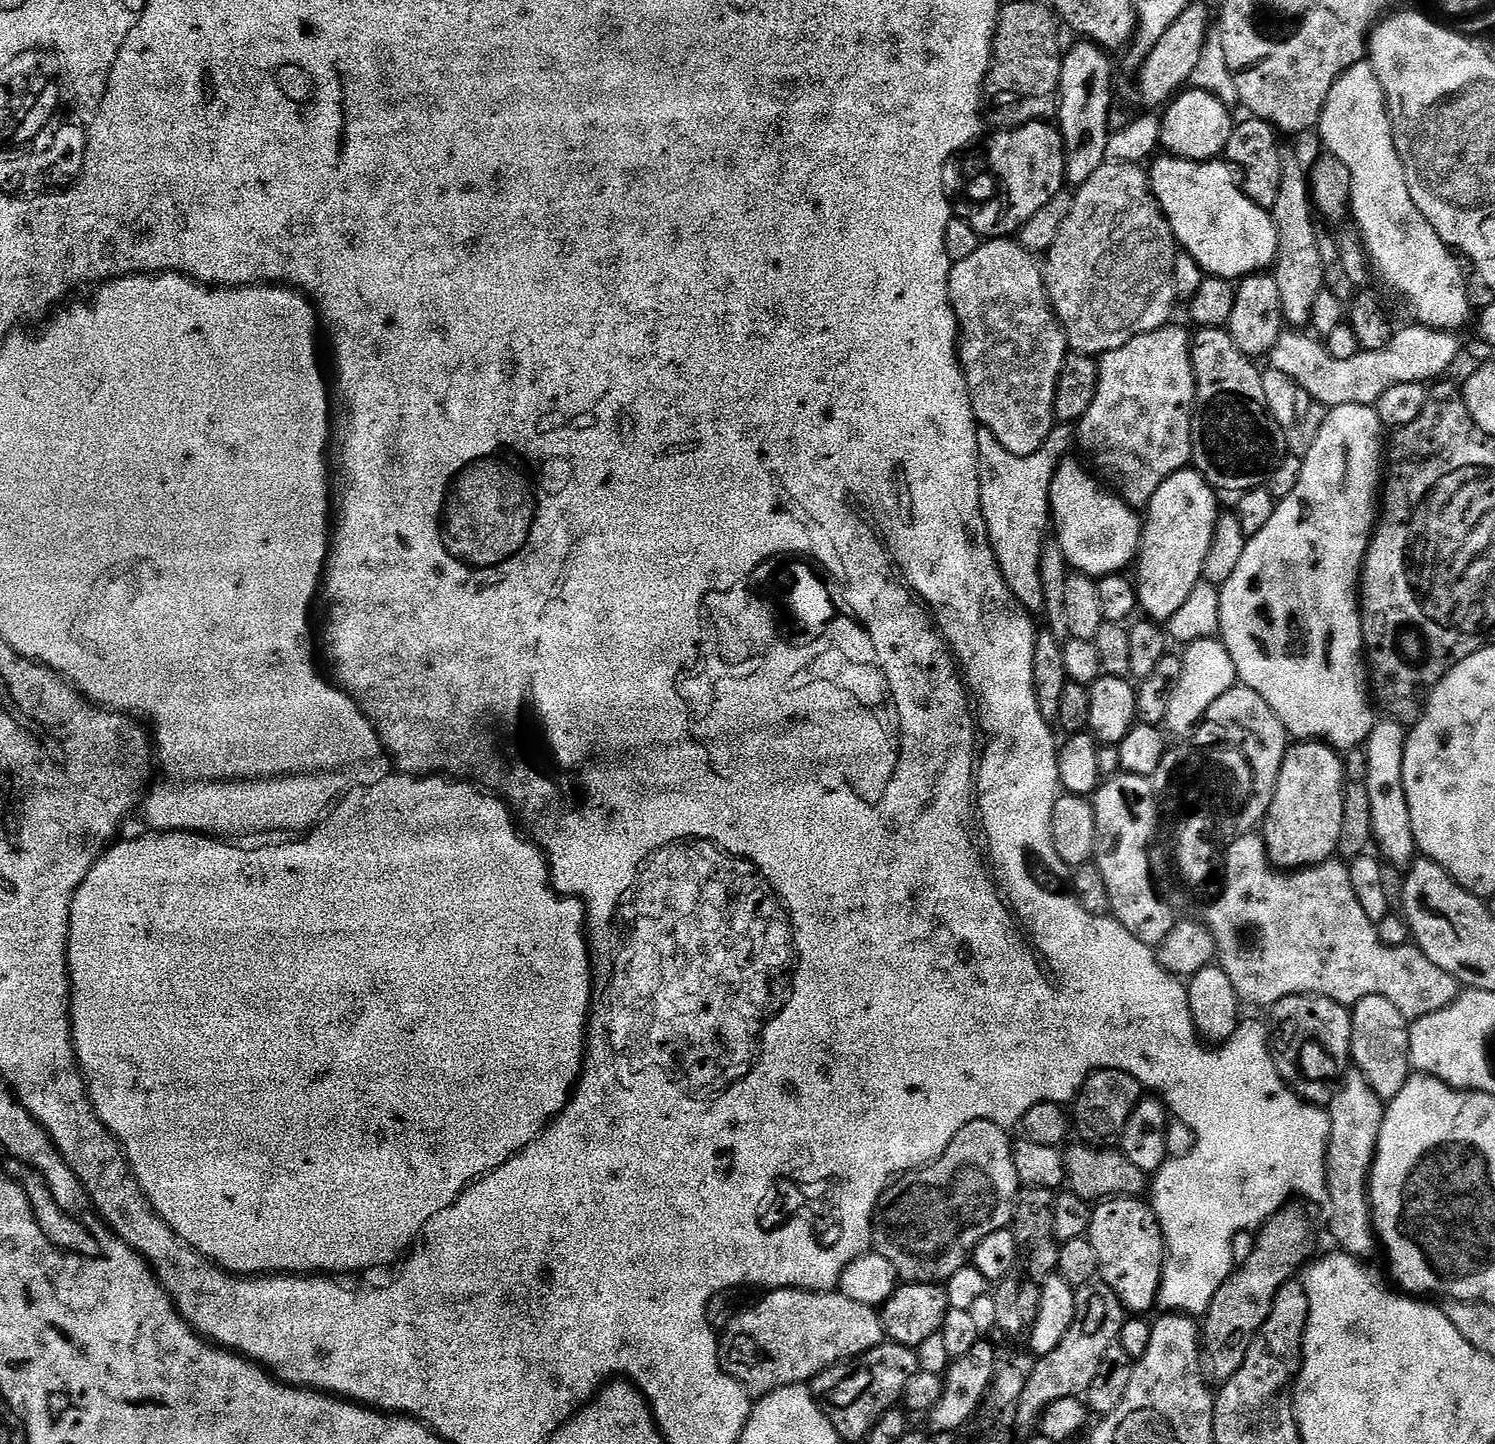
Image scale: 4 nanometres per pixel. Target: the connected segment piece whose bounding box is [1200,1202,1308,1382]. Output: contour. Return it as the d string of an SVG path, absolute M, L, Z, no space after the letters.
M1296 1202L1285 1204L1260 1225L1255 1233L1255 1242L1250 1258L1246 1258L1244 1264L1239 1265L1226 1282L1222 1282L1202 1317L1200 1366L1205 1381L1226 1381L1240 1369L1253 1336L1260 1331L1270 1314L1278 1290L1286 1281L1293 1279L1305 1263L1304 1251L1308 1248L1307 1214Z

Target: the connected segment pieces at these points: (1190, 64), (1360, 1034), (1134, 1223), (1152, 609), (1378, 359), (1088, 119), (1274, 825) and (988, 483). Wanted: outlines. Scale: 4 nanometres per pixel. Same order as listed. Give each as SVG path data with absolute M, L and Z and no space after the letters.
M1196 2L1189 3L1178 22L1174 22L1174 26L1170 26L1170 30L1158 38L1158 46L1154 46L1154 50L1150 50L1148 57L1139 65L1140 81L1136 84L1136 92L1141 102L1148 107L1145 109L1156 110L1156 107L1159 109L1167 105L1191 81L1194 66L1198 66L1198 58L1206 50L1204 39L1207 36L1207 10Z
M1367 996L1362 998L1351 1009L1352 1014L1352 1055L1351 1063L1358 1067L1359 1075L1370 1085L1373 1091L1387 1102L1406 1086L1410 1075L1408 1058L1408 1029L1409 1021L1405 1020L1398 1009L1386 998Z
M1109 1198L1097 1203L1088 1217L1088 1240L1096 1255L1099 1279L1123 1302L1132 1314L1148 1314L1158 1296L1160 1273L1166 1259L1161 1236L1152 1209L1140 1198Z
M1191 467L1183 468L1181 472L1170 474L1162 486L1153 494L1152 500L1146 505L1146 513L1142 520L1140 534L1140 551L1134 561L1136 576L1136 602L1139 611L1145 612L1147 619L1152 622L1167 622L1176 614L1197 584L1201 583L1204 575L1204 562L1210 550L1210 542L1214 538L1216 522L1219 520L1222 508L1216 505L1217 489L1205 482L1203 476Z
M1412 322L1409 328L1393 331L1390 342L1382 350L1365 352L1361 350L1354 358L1332 359L1327 347L1319 339L1304 330L1285 330L1278 342L1268 353L1271 371L1286 374L1309 401L1331 410L1347 404L1374 406L1390 386L1402 382L1427 385L1436 382L1456 360L1460 352L1460 340L1452 330L1426 328L1419 322Z
M1076 42L1072 49L1063 53L1060 62L1060 90L1058 93L1058 127L1064 140L1064 179L1069 185L1084 184L1106 163L1104 155L1108 145L1108 111L1112 108L1112 64L1109 53L1096 44Z
M1319 742L1293 743L1282 762L1274 798L1262 821L1264 845L1273 868L1313 868L1323 860L1333 859L1342 834L1343 801L1344 760L1341 753Z
M1070 422L1053 425L1043 446L1026 456L1010 454L992 431L981 427L976 430L979 502L988 541L1012 597L1032 614L1043 613L1046 608L1040 581L1040 556L1046 543L1044 531L1050 528L1049 490L1058 464L1075 445L1075 429Z

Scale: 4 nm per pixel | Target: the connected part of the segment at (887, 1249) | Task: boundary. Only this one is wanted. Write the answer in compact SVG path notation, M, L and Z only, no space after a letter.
M989 1120L970 1122L954 1134L954 1142L937 1160L892 1181L872 1212L871 1247L896 1271L901 1281L913 1284L947 1282L972 1259L972 1252L986 1234L1008 1228L1016 1211L1021 1182L1012 1162L1013 1137Z

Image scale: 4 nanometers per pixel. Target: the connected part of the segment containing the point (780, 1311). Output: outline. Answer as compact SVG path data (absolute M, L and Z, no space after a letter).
M778 1288L761 1296L764 1297L757 1299L752 1307L743 1309L718 1336L720 1369L757 1397L766 1396L776 1388L789 1388L795 1384L807 1385L828 1368L851 1362L857 1356L885 1343L880 1312L862 1302L846 1298L839 1290L805 1292L802 1288Z

